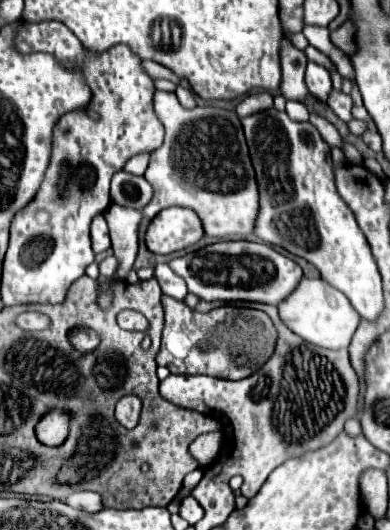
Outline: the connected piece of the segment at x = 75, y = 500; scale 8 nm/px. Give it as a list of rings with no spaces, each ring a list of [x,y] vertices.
[[[74,491],[66,503],[74,509],[82,509],[86,513],[98,513],[102,509],[102,499],[98,493],[92,491]]]

